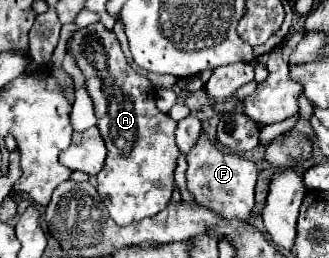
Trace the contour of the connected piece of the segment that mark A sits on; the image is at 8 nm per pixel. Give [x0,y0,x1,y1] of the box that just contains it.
[66,22,180,226]

